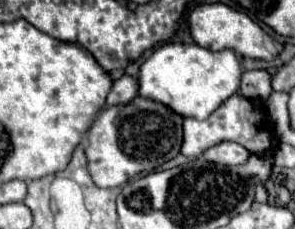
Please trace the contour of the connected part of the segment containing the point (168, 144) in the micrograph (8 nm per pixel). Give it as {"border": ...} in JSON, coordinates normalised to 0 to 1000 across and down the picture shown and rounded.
{"border":[[[454,424],[427,459],[353,476],[298,572],[298,747],[332,817],[400,817],[434,782],[508,755],[549,712],[590,694],[617,633],[617,511],[576,485],[563,459]]]}

